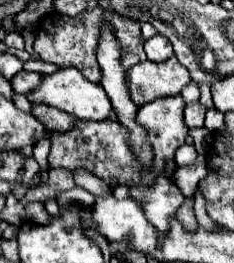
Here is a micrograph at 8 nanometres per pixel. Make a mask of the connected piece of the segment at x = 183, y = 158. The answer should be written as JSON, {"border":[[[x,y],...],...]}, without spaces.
{"border":[[[181,145],[181,147],[177,149],[177,153],[175,153],[175,161],[177,161],[179,167],[183,167],[183,165],[193,165],[193,163],[197,161],[197,151],[195,151],[195,147],[193,147],[193,145]]]}

